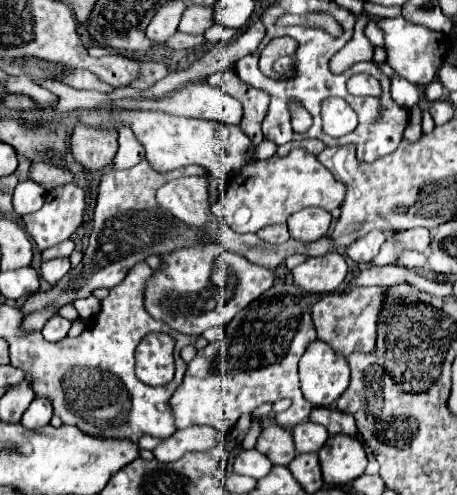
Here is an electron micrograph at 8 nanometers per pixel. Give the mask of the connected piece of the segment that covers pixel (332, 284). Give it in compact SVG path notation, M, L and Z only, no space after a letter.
M338 252L308 258L292 270L294 282L310 294L332 294L346 278L346 260Z

